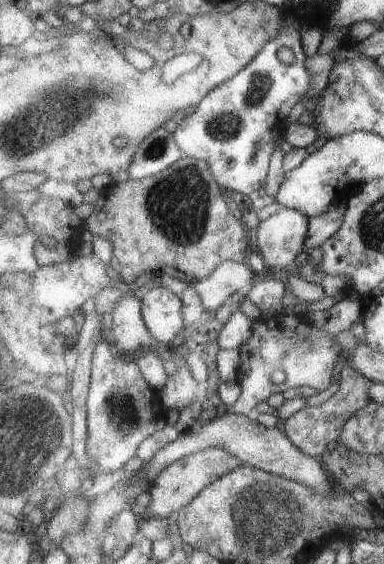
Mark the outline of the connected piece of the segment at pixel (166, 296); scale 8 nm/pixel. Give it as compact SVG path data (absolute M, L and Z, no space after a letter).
M165 287L147 291L142 299L142 317L158 345L168 347L169 342L184 330L183 302Z

